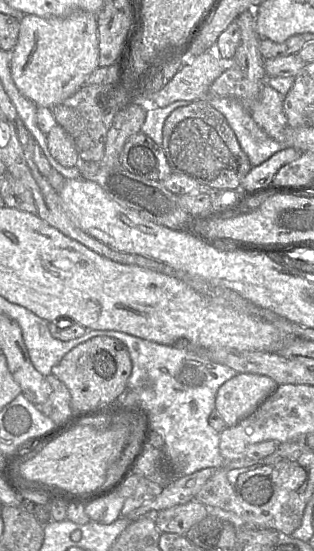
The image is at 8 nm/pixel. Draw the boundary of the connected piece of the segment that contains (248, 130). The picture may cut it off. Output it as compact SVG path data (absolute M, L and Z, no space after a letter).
M207 94L199 100L207 101L225 117L252 167L262 164L285 148L283 144L272 139L257 125L249 110L237 99Z

